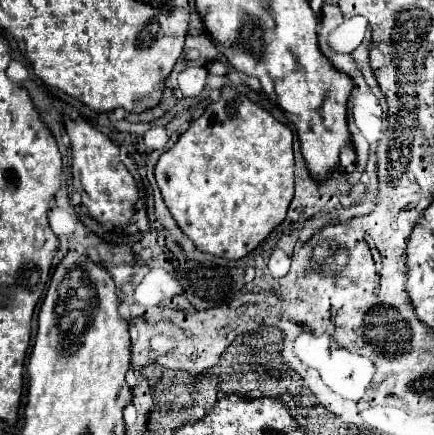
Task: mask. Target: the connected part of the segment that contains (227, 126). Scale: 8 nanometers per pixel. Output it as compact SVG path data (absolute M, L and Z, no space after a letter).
M225 86L221 98L211 102L205 112L191 122L179 140L161 154L155 166L155 180L167 208L179 228L195 242L201 252L237 260L251 254L285 218L293 200L293 132L275 120L265 108L239 96Z

